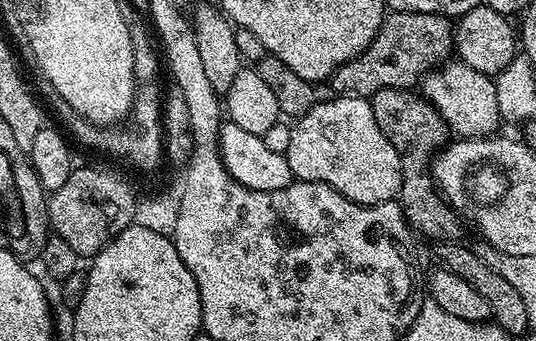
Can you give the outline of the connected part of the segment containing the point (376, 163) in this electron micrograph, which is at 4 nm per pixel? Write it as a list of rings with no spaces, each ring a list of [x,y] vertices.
[[[337,95],[336,100],[321,99],[316,105],[311,108],[305,116],[299,117],[291,125],[292,133],[290,134],[290,146],[286,153],[288,157],[288,165],[292,171],[293,177],[296,180],[309,180],[315,184],[329,184],[336,192],[340,192],[348,200],[354,201],[355,204],[362,204],[365,206],[375,206],[378,204],[386,204],[395,201],[400,195],[400,188],[404,185],[404,175],[402,174],[402,162],[400,161],[400,152],[390,142],[390,138],[386,138],[386,134],[382,134],[382,130],[378,126],[378,118],[374,118],[374,110],[372,109],[371,99],[363,96],[341,96]]]

